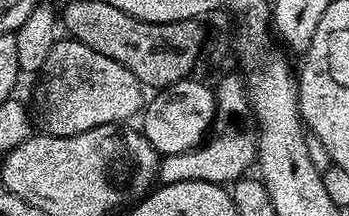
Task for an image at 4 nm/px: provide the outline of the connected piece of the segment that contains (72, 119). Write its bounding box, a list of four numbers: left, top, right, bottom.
[38,37,144,137]

